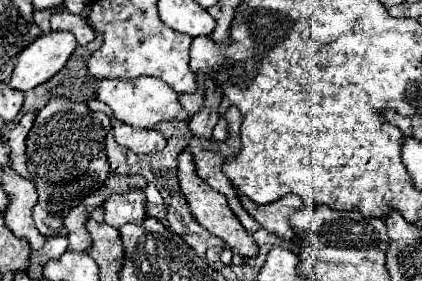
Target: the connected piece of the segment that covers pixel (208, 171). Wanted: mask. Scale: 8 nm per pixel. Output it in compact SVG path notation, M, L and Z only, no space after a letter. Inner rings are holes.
M229 107L227 113L225 113L225 119L229 121L229 139L227 139L225 143L215 143L213 139L205 141L205 139L197 139L197 137L193 137L193 139L189 139L189 151L195 155L197 175L199 175L203 181L207 181L215 191L223 193L223 195L227 197L227 201L229 201L229 207L231 207L233 213L239 217L241 225L243 225L249 233L255 233L255 231L261 229L261 225L259 225L253 217L249 217L249 213L241 207L241 201L239 201L237 191L233 189L231 181L229 181L229 179L225 177L225 173L221 171L221 163L225 163L225 159L231 159L231 157L235 157L237 151L241 151L241 133L239 133L239 129L241 129L241 123L243 123L243 115L241 115L241 111L239 111L237 107Z

